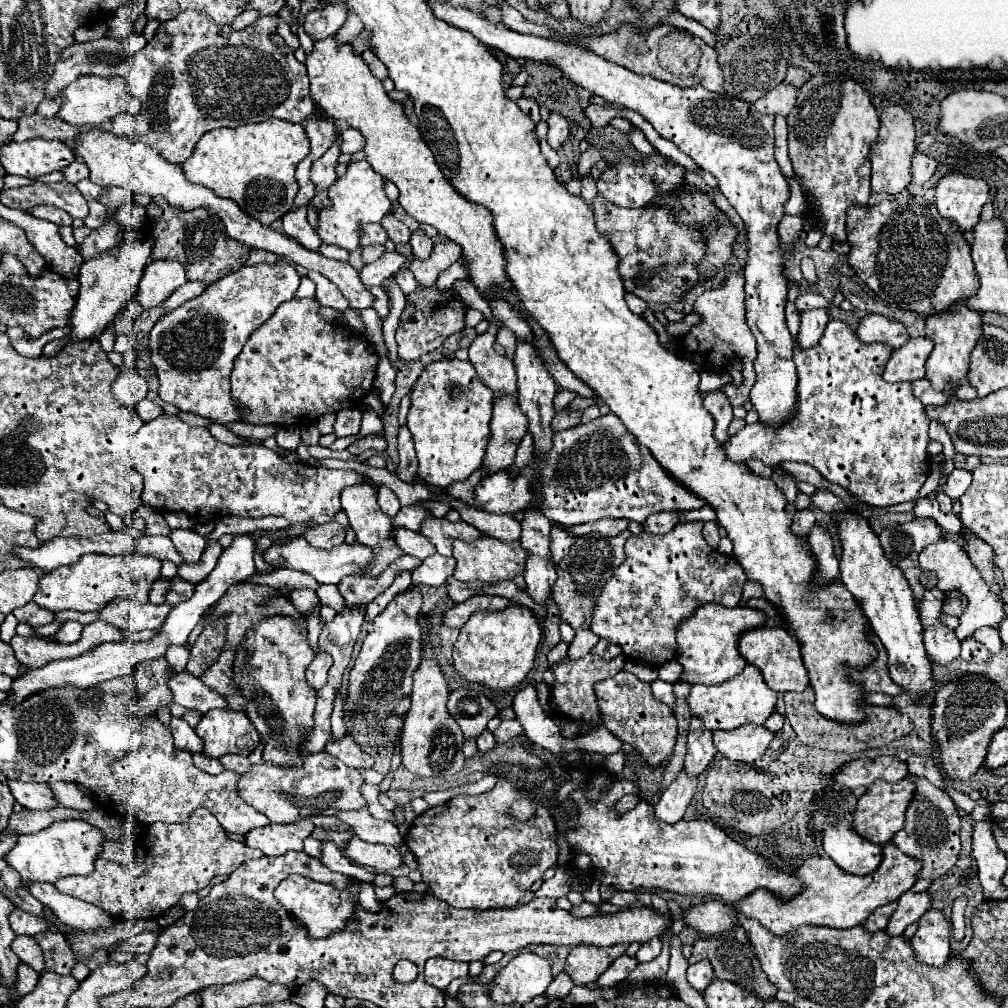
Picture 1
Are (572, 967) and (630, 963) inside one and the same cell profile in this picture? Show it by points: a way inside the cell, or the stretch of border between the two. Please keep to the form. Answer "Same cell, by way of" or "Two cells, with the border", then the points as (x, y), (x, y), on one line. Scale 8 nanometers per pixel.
Two cells, with the border (596, 982), (599, 976), (602, 976), (603, 972), (619, 956), (626, 953)

